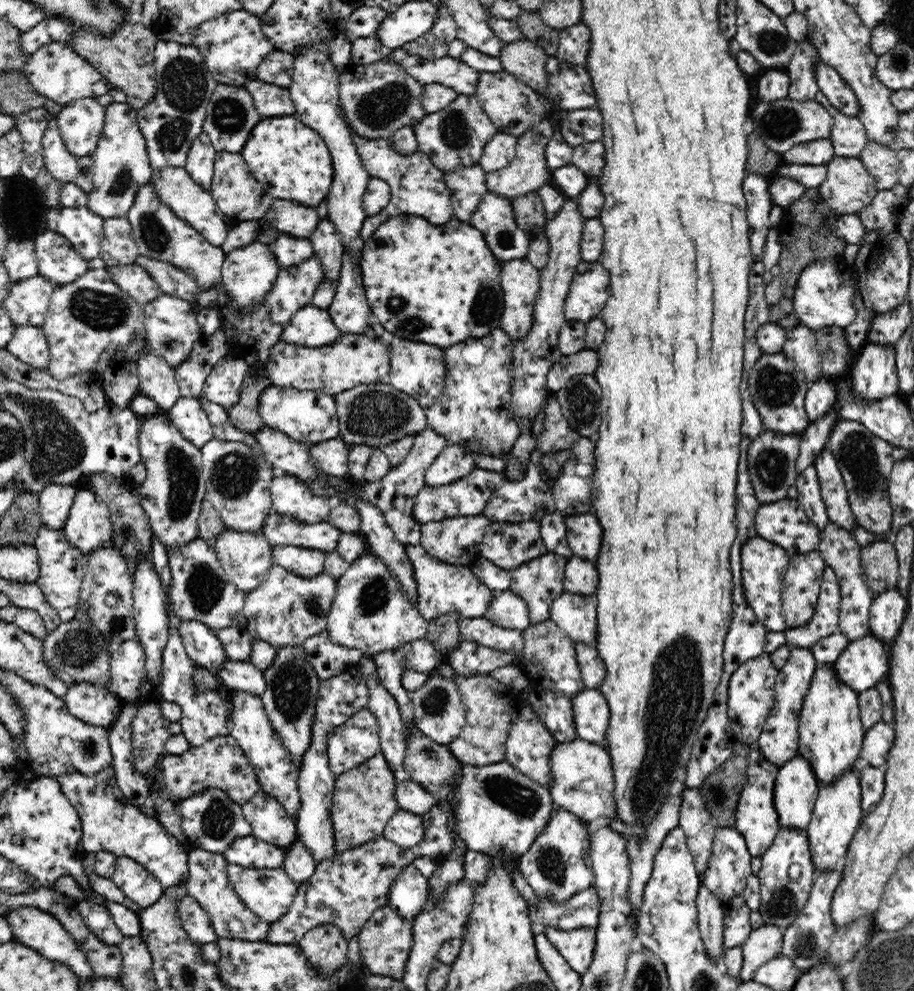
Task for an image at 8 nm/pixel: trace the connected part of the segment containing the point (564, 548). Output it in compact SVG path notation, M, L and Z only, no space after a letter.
M557 510L542 517L538 523L540 523L540 536L548 552L568 559L573 555L573 552L566 540L566 523L564 520L566 520L566 515Z

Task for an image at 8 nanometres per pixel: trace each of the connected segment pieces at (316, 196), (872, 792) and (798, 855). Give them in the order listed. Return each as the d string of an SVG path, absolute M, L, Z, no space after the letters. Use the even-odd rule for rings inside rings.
M296 115L261 117L250 130L240 154L254 178L275 199L318 207L332 185L332 157L316 131Z
M860 762L858 764L858 781L860 781L860 798L863 815L878 805L884 794L884 768L874 767Z
M780 829L772 846L760 856L760 859L761 867L756 875L760 883L760 904L757 911L764 925L778 926L784 930L802 912L814 879L814 865L810 861L806 829Z

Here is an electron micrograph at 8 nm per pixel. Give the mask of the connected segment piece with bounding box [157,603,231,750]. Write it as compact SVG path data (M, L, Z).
M170 603L167 604L167 613L169 614L169 637L162 650L162 677L161 688L158 692L158 701L174 702L180 706L182 710L182 717L179 720L182 727L182 734L184 739L188 742L189 749L200 748L204 746L208 740L218 738L218 736L230 736L231 725L229 722L230 717L230 704L228 700L218 693L218 690L212 689L198 689L194 685L194 668L197 664L188 657L182 639L178 635L178 624L182 620L176 617L170 609Z

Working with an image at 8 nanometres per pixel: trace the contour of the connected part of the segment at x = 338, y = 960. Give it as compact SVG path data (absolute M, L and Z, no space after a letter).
M326 922L305 932L298 946L317 970L330 974L342 964L346 964L347 941L335 924Z

